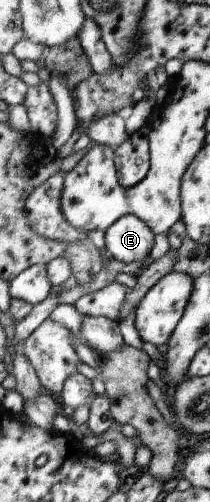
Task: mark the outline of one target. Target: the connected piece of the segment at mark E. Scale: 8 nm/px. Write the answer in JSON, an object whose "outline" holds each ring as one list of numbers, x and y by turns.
{"outline":[[135,214,123,216,105,231,105,248,119,262,143,262,155,242,154,230]]}

